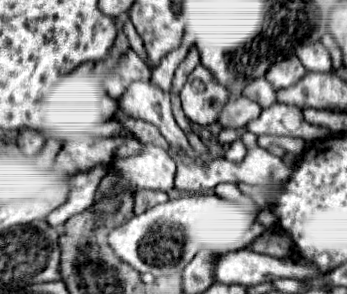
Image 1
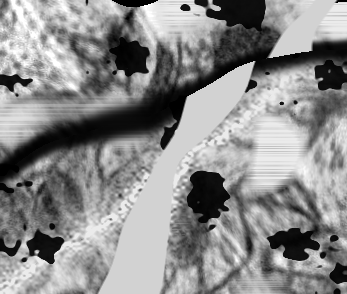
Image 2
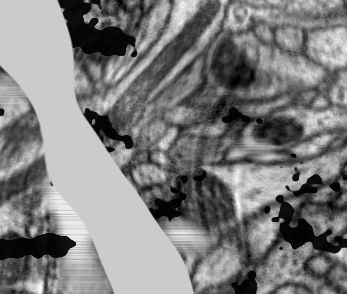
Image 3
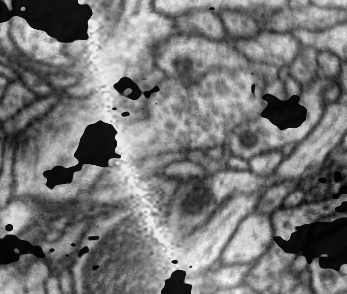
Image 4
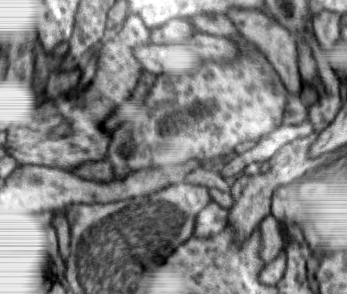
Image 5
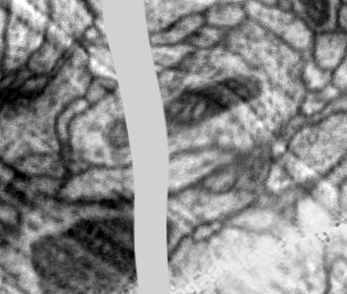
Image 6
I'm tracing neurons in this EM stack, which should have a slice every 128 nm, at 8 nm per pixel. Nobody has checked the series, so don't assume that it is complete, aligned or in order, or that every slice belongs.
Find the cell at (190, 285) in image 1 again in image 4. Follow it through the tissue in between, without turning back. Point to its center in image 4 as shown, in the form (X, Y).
(272, 200)

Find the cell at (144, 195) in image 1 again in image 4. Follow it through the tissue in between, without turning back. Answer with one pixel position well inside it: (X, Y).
(114, 195)

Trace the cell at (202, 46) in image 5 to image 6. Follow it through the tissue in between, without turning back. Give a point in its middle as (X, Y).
(208, 38)

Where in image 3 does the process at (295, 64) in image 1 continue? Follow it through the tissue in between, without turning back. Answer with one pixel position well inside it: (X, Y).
(287, 39)

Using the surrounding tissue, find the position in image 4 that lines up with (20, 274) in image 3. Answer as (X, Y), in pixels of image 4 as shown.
(37, 273)

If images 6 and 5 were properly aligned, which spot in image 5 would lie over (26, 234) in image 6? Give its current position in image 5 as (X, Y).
(63, 227)

